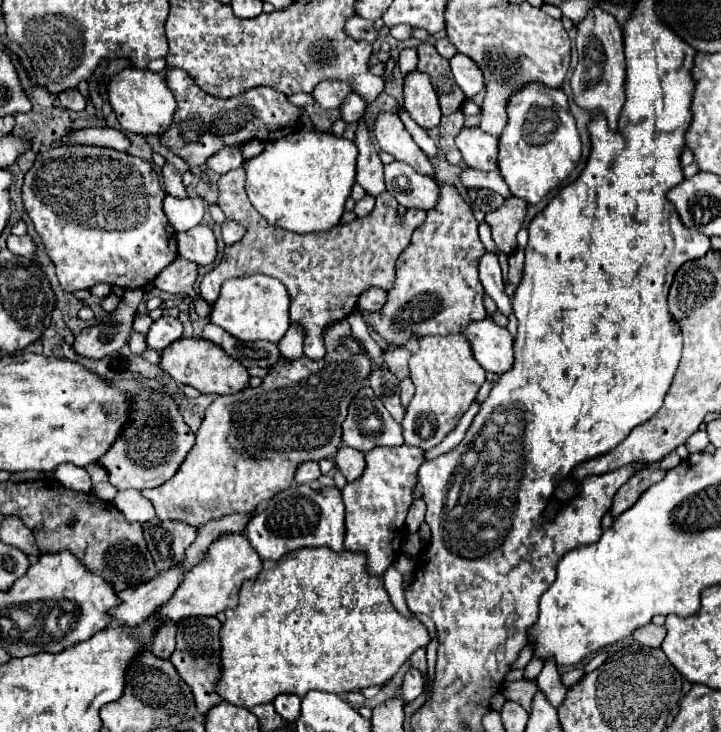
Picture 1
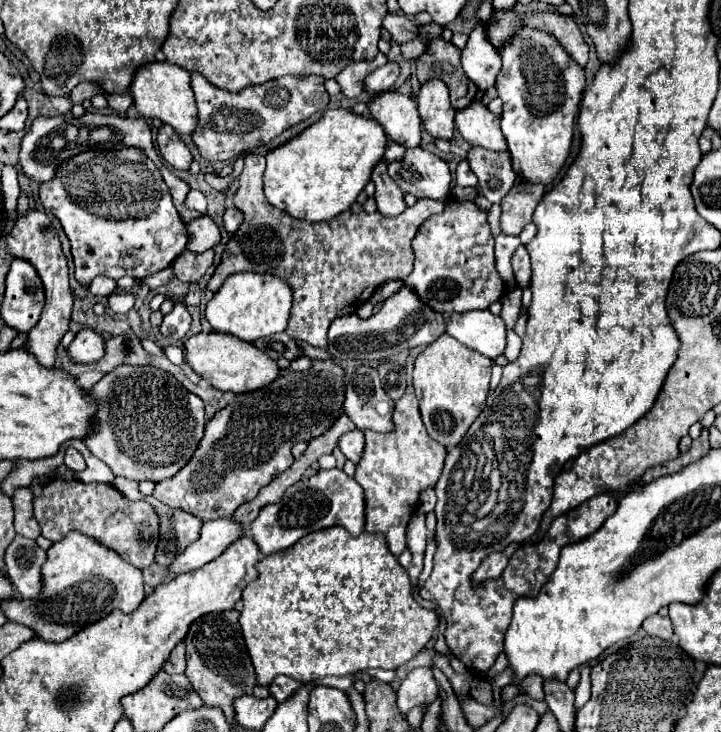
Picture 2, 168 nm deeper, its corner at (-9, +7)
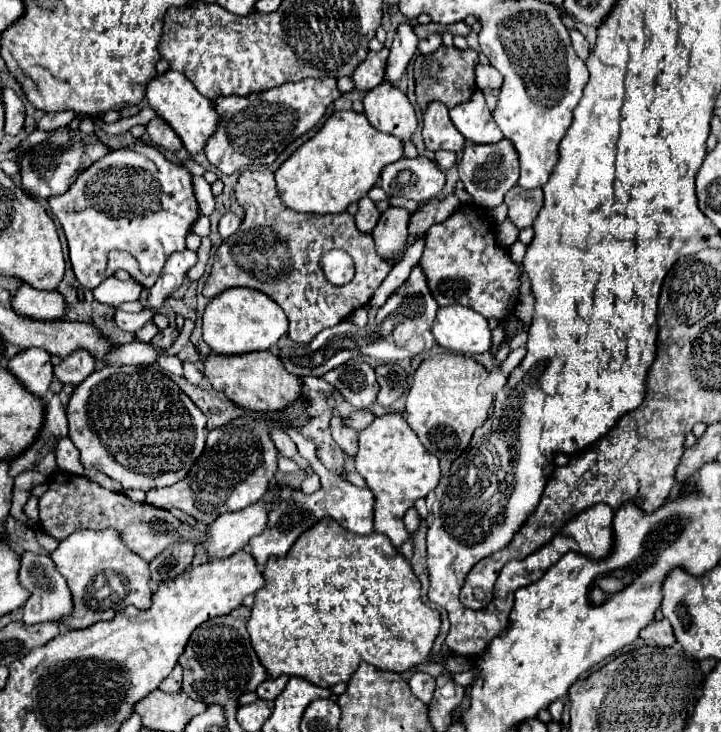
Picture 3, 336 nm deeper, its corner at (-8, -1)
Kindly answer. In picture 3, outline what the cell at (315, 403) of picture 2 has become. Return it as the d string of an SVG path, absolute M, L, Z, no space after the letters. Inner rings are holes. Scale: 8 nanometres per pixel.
M300 396L290 408L282 412L266 414L262 418L240 416L212 430L206 438L206 448L202 456L194 462L186 478L174 486L146 492L146 502L166 510L178 508L188 516L196 518L200 524L212 524L220 514L238 512L258 502L266 494L278 470L278 450L272 442L270 430L278 428L286 432L290 426L304 426L310 420L306 408L308 398Z

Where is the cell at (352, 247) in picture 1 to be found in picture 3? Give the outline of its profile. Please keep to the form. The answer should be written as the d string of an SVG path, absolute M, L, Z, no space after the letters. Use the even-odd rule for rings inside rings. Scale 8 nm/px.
M270 170L242 172L236 182L236 200L244 208L244 220L240 228L228 240L224 240L224 244L214 254L212 272L204 284L202 294L206 298L214 298L216 294L234 286L248 286L268 294L286 312L290 322L288 336L298 344L308 344L320 330L336 326L354 310L366 306L374 290L406 256L408 248L418 240L418 236L424 236L432 224L444 222L460 206L456 194L450 194L444 200L434 198L420 206L410 216L406 246L396 254L398 258L394 258L396 262L392 264L376 252L372 234L362 234L348 212L338 216L302 216L282 208L282 200L278 200L274 184L274 172ZM334 248L346 248L346 252L354 258L356 276L344 286L334 286L328 282L320 266L324 254Z

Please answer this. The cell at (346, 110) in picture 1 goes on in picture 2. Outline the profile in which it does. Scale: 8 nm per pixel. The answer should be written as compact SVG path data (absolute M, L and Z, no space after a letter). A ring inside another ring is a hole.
M387 62L385 66L379 66L375 72L371 72L365 80L365 90L373 96L385 90L391 90L395 80L399 76L399 64L397 62Z

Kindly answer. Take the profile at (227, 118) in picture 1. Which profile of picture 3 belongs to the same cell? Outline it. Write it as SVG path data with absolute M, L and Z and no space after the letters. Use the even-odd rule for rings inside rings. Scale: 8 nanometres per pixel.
M304 78L302 82L282 84L272 90L254 92L250 96L218 96L214 108L220 122L214 134L208 138L204 152L212 166L224 174L238 172L242 168L262 168L272 164L278 154L298 136L308 132L326 112L326 108L340 96L334 78Z

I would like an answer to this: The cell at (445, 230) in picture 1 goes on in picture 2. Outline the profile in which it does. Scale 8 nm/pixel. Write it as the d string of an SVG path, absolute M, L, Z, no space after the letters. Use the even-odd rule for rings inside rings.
M475 202L447 204L441 214L427 218L413 238L413 250L415 268L405 282L437 312L487 310L493 302L501 300L507 290L503 288L503 280L499 280L499 272L495 272L493 236L487 224L487 212L479 210Z

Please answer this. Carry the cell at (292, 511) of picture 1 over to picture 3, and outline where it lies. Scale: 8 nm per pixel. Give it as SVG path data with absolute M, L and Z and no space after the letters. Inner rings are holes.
M322 468L322 486L314 494L304 494L304 492L292 492L290 500L282 500L270 514L268 522L262 534L254 536L250 540L250 552L258 564L258 568L264 568L266 560L270 556L286 556L292 544L314 524L318 524L324 518L336 520L342 528L354 532L354 534L370 534L372 532L372 518L374 518L374 498L372 492L366 488L356 488L354 484L346 482L338 474Z

